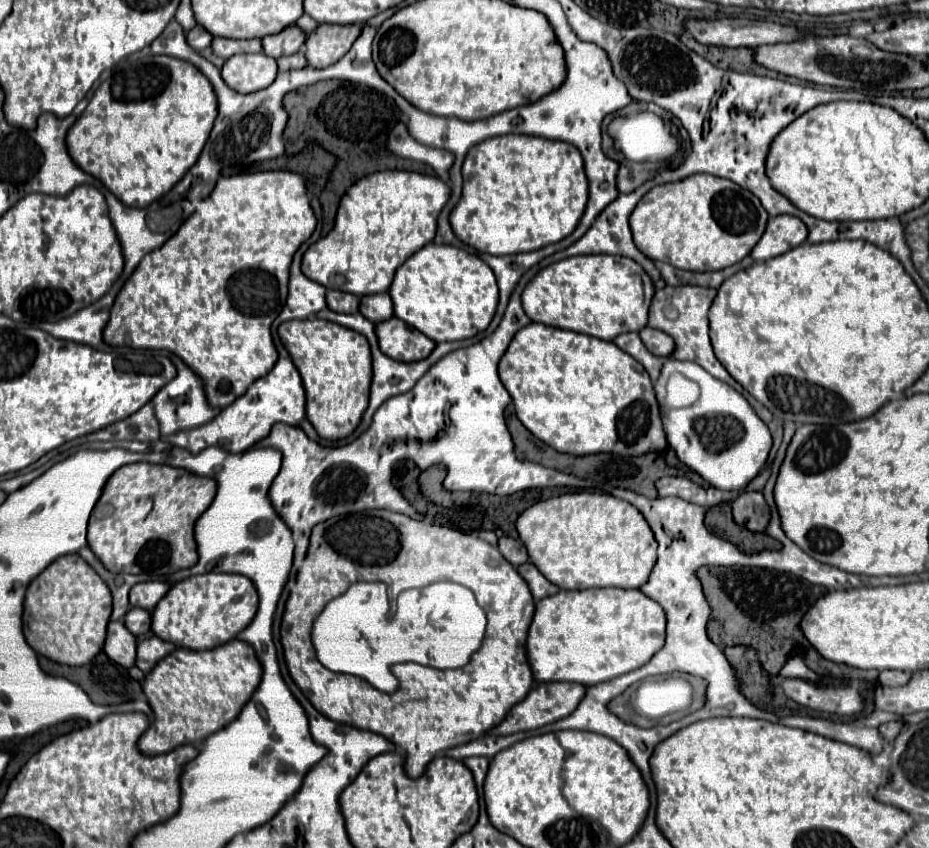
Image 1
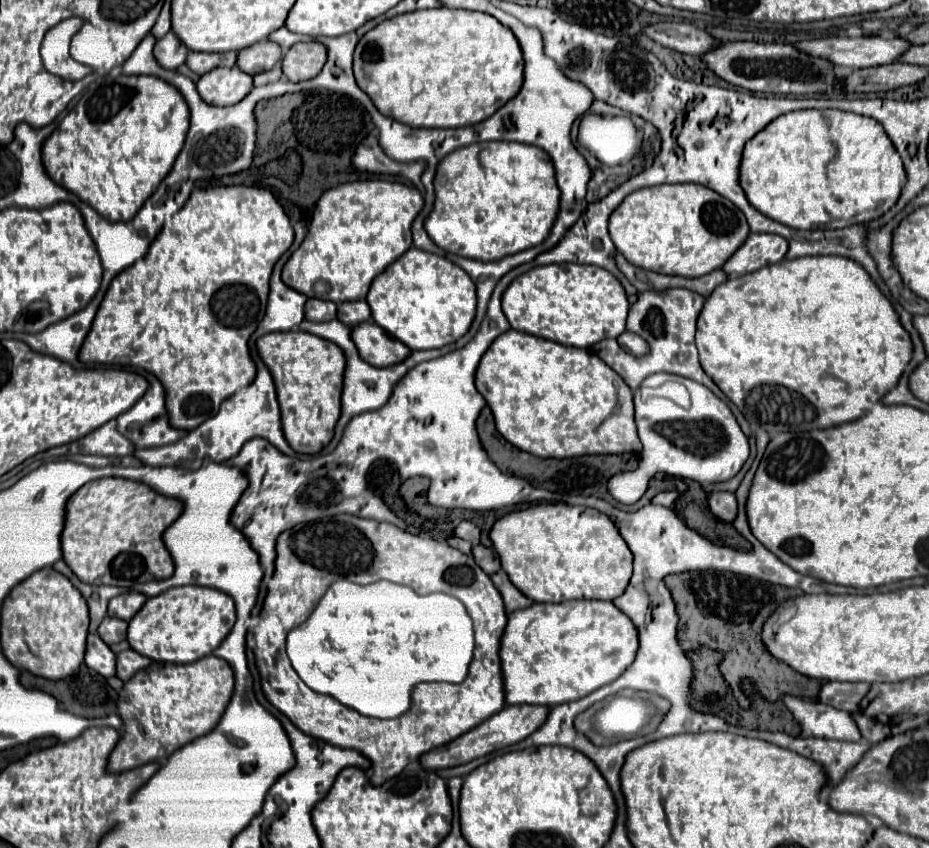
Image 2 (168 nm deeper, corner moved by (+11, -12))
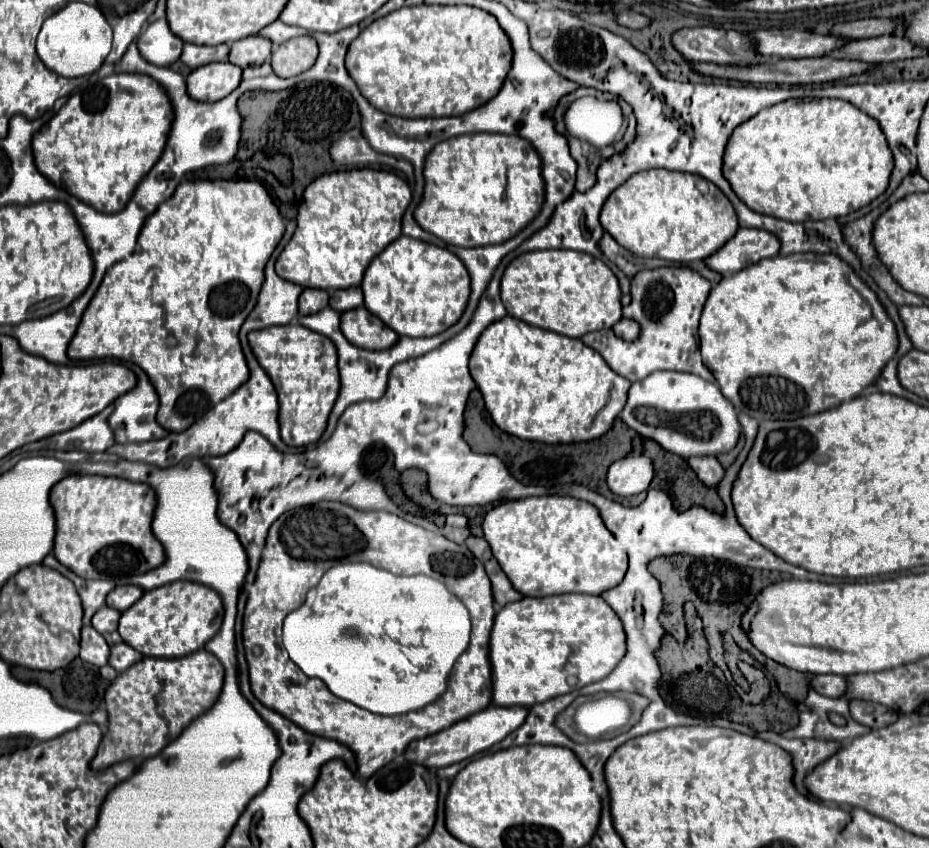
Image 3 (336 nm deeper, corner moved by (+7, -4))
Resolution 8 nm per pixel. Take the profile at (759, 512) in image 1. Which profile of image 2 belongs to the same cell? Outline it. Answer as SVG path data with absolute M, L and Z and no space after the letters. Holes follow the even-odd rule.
M730 491L710 493L708 495L708 505L710 505L710 511L718 519L728 521L728 523L734 521L734 517L736 517L736 497L734 497L734 493L730 493Z

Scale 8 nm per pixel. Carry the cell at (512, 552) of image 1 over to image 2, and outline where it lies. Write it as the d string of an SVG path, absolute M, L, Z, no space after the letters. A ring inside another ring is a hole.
M474 545L474 547L472 547L472 555L474 555L476 563L484 569L484 573L492 575L492 573L500 571L498 555L496 555L492 549L488 549L488 547L484 547L484 545Z

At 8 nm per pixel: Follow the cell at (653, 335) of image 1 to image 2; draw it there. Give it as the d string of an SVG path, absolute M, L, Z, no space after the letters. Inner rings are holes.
M624 331L624 333L618 337L618 343L620 343L628 353L632 353L632 355L636 355L636 357L648 353L648 343L646 343L640 335L636 335L636 333Z

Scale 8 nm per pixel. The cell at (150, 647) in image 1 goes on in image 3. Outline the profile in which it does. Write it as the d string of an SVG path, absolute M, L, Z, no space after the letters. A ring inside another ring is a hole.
M118 643L118 645L114 645L110 651L112 651L112 653L110 653L110 665L112 665L118 673L126 671L128 667L132 667L134 663L138 663L138 661L142 659L142 655L140 655L134 647L130 647L130 645L126 645L126 643Z

